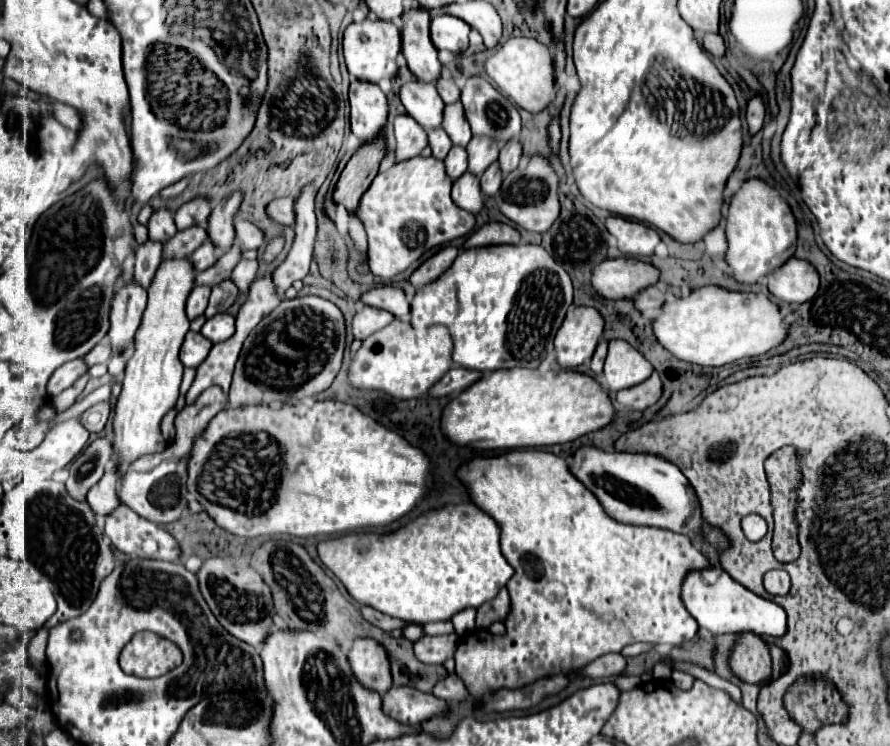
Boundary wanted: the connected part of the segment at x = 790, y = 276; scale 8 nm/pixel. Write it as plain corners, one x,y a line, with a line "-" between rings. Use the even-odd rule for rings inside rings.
795,257
773,271
773,275
769,275
767,279
769,293
787,303
805,303
813,299
819,289
819,275
813,265

